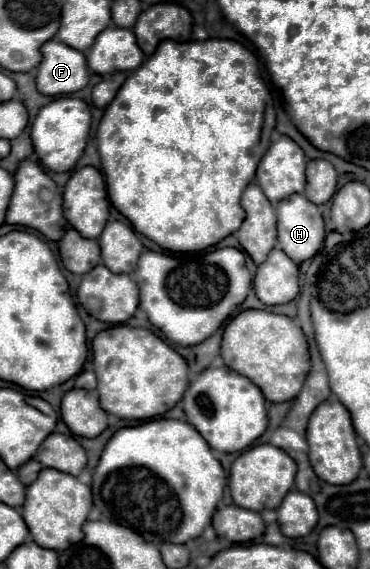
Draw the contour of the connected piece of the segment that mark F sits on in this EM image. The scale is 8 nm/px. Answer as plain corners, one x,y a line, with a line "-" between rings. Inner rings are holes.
51,39
41,47
43,61
37,67
37,89
47,97
67,95
83,89
89,81
85,55
73,47

